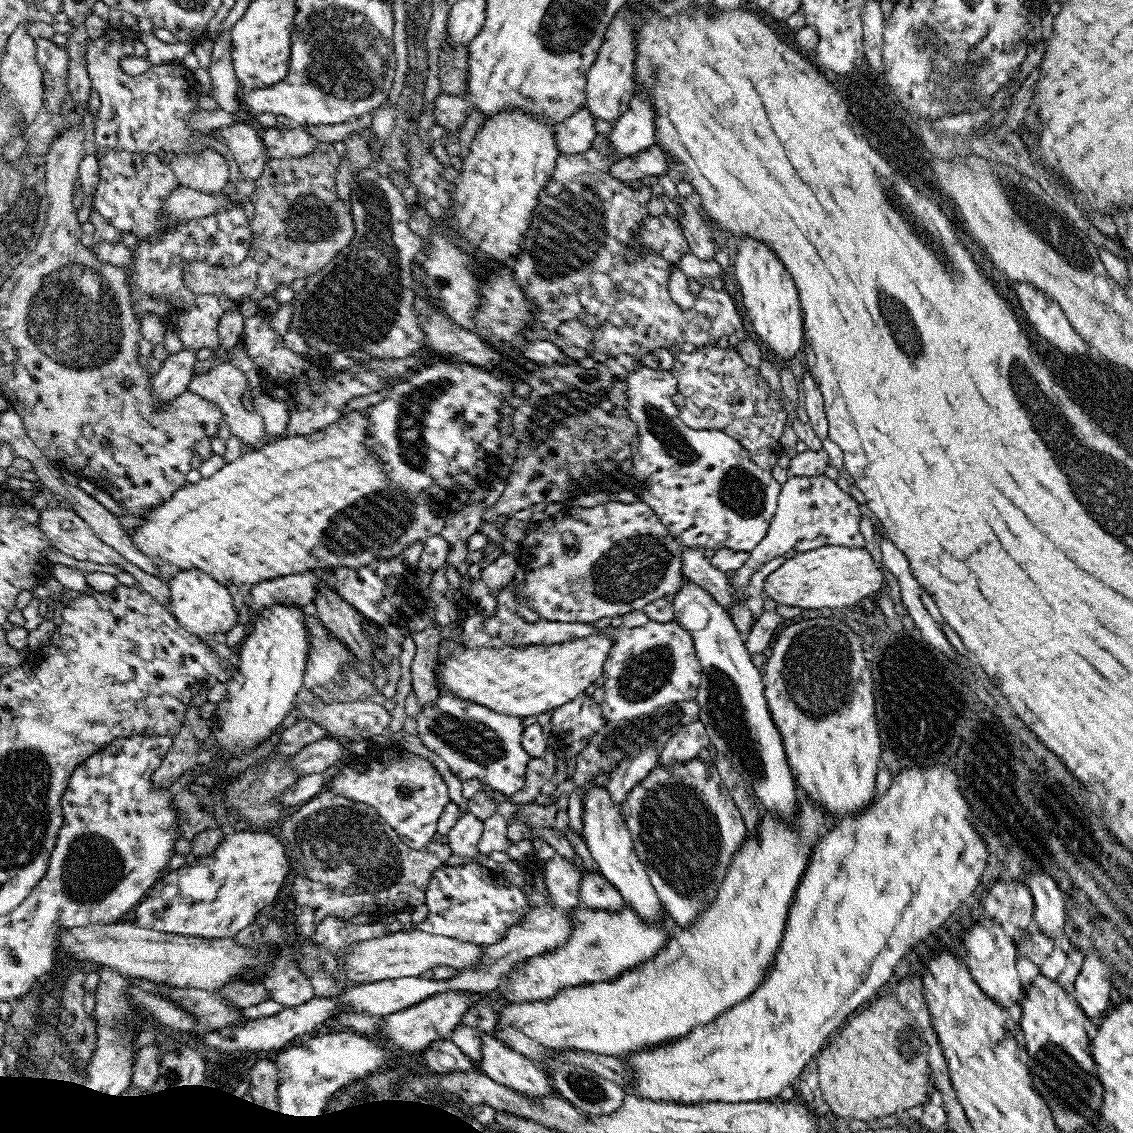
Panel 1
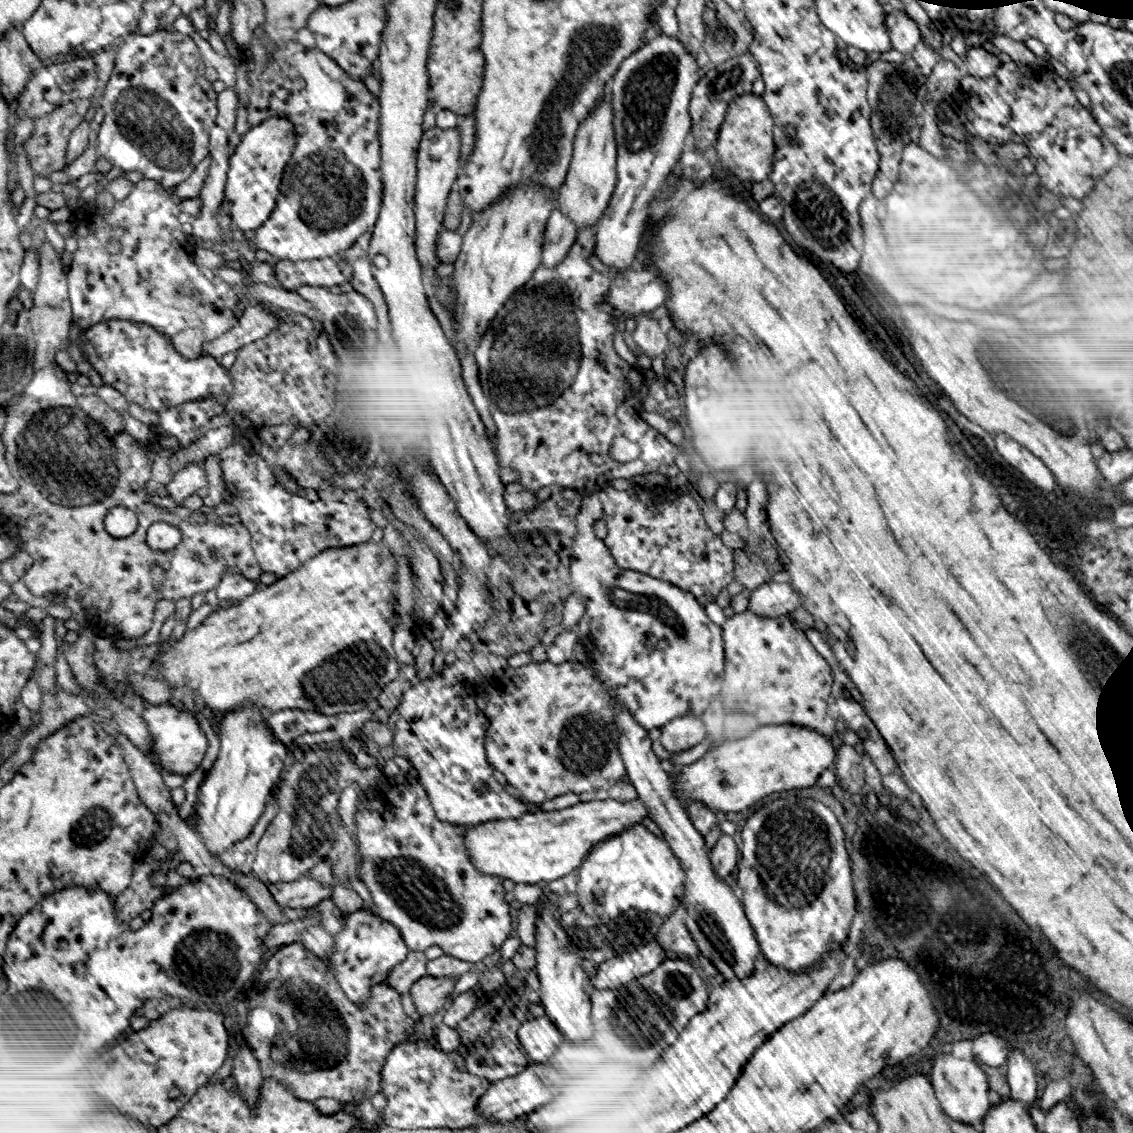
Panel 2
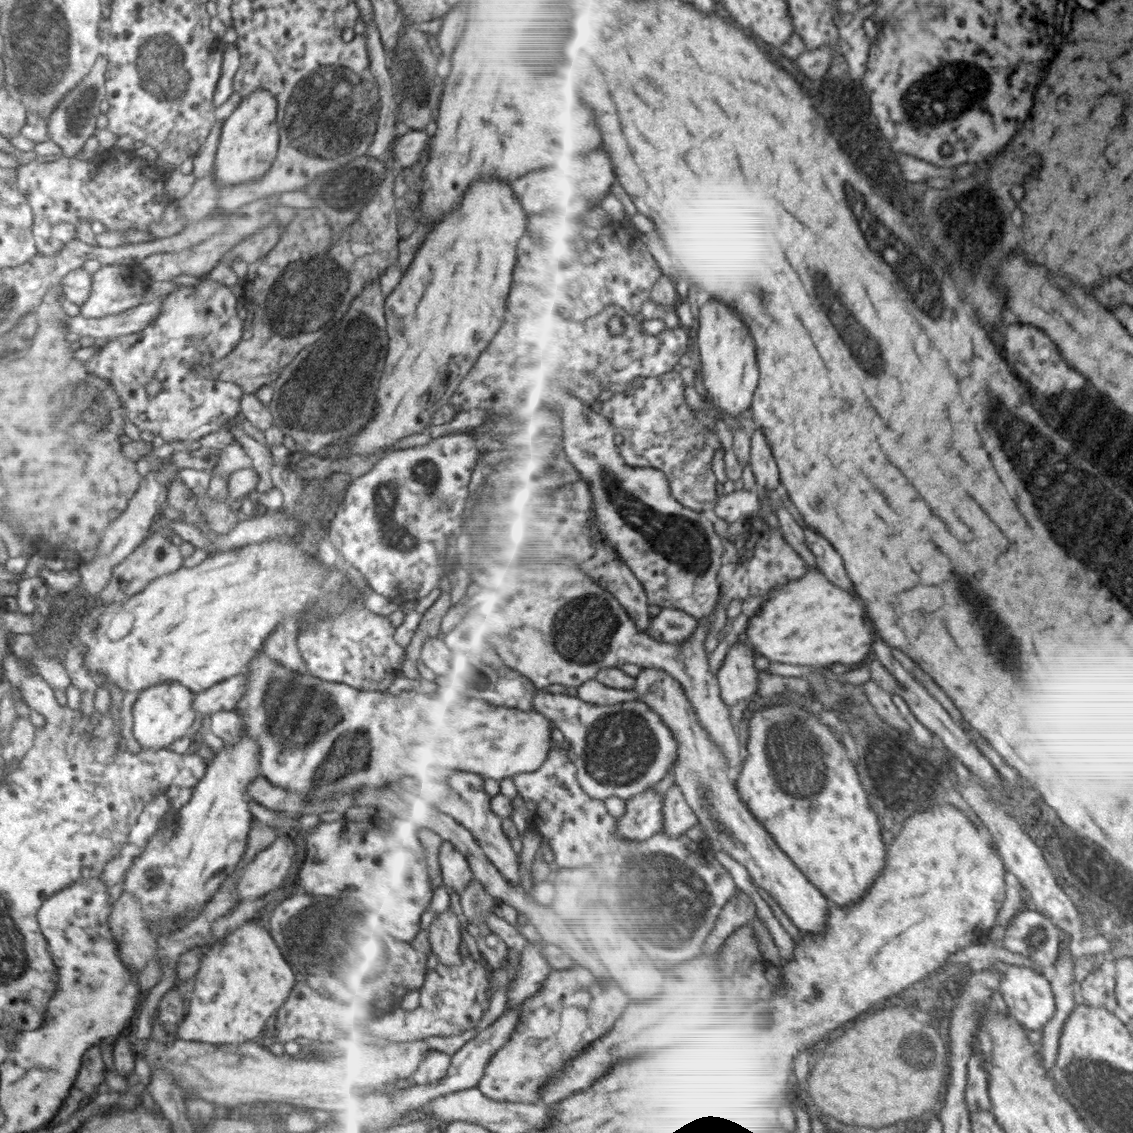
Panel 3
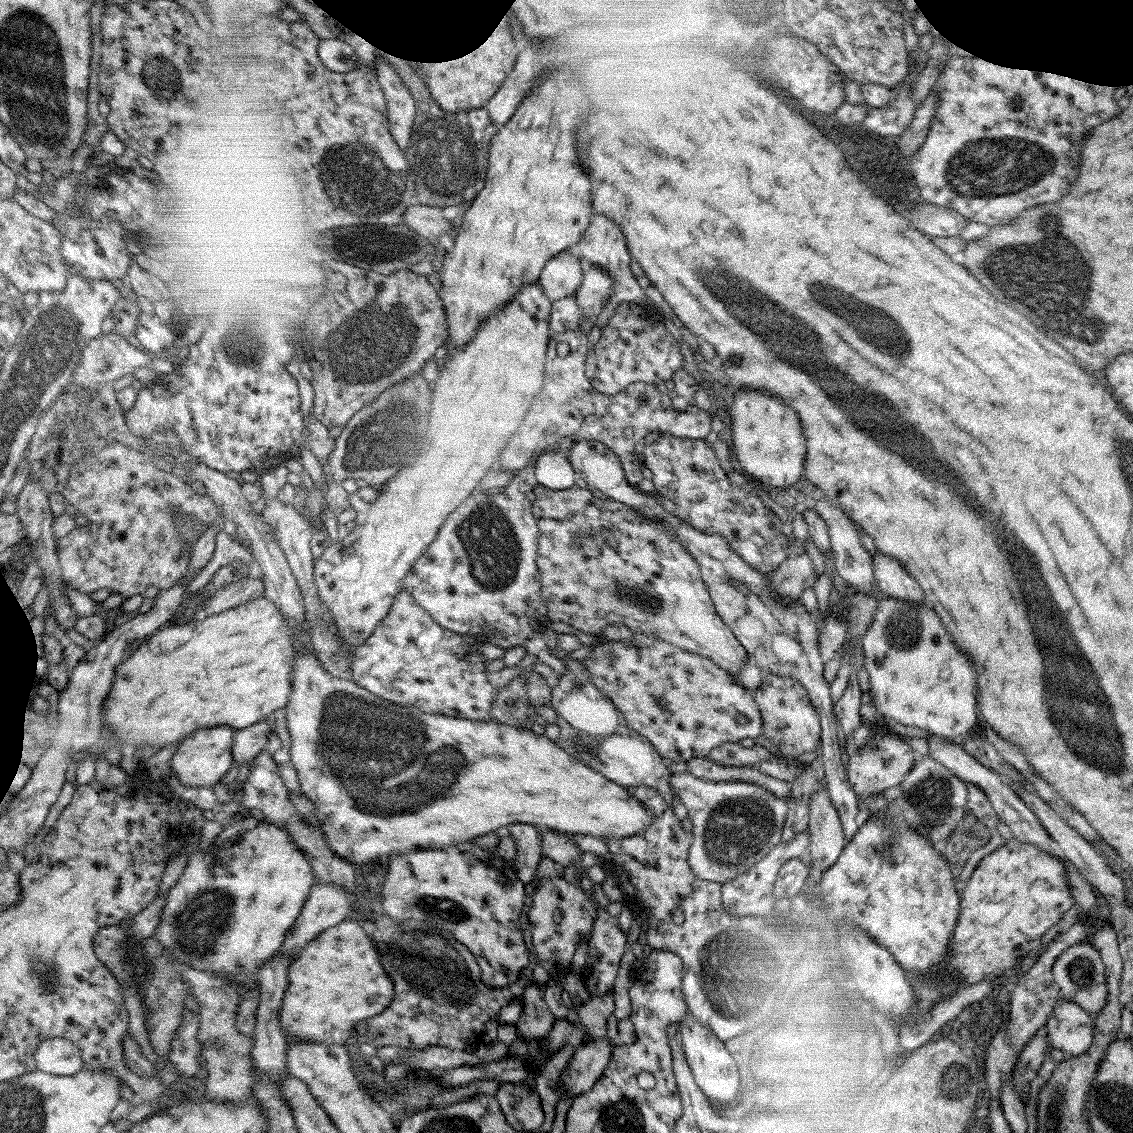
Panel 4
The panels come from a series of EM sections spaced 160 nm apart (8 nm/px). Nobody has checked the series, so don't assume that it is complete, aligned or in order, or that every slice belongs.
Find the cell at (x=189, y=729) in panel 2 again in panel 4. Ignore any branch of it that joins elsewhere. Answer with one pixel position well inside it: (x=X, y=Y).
(x=204, y=759)

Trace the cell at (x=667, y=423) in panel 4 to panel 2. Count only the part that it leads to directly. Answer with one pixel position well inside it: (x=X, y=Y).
(x=559, y=393)

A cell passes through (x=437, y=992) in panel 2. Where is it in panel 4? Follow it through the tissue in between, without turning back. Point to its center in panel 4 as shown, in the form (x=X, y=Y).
(x=537, y=1018)

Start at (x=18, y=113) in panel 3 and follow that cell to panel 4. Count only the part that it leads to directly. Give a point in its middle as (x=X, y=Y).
(x=8, y=149)

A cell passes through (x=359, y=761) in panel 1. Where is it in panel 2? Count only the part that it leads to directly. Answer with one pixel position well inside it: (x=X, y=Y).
(x=369, y=947)

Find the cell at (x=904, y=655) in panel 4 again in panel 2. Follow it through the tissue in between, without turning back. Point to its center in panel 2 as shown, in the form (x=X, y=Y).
(x=738, y=773)

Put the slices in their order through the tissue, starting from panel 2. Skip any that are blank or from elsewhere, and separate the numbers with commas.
2, 1, 3, 4

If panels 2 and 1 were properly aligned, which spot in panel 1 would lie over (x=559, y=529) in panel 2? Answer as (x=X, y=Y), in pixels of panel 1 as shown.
(x=625, y=391)

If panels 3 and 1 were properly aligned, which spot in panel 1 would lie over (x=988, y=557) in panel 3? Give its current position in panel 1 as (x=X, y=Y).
(x=1019, y=525)

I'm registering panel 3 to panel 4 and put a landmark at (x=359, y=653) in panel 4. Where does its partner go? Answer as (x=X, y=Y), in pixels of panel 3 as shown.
(x=292, y=620)

